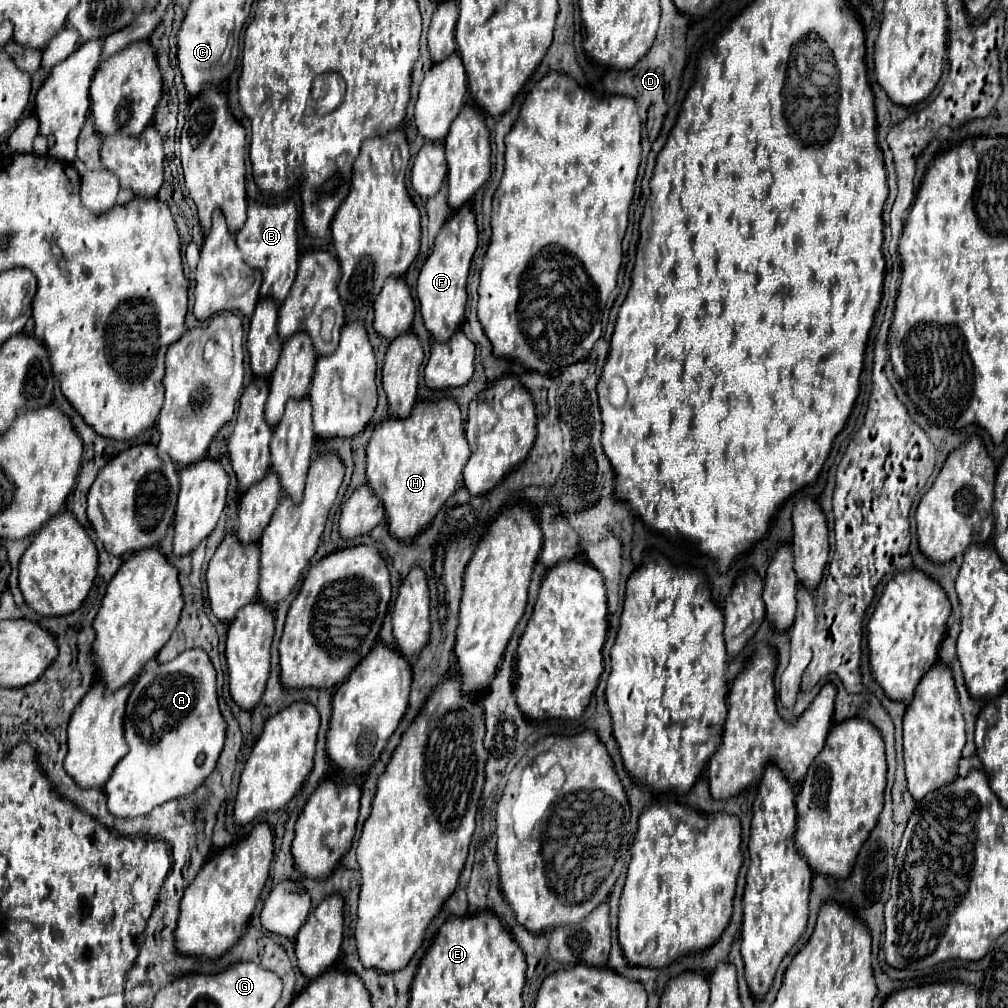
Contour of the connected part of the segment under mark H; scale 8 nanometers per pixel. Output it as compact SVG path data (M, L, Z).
M443 399L439 403L419 401L407 419L387 419L375 427L367 445L367 485L377 497L383 499L387 525L395 539L411 541L435 519L441 505L451 497L451 493L455 493L463 465L469 461L469 451L471 447L465 439L461 411L453 399Z

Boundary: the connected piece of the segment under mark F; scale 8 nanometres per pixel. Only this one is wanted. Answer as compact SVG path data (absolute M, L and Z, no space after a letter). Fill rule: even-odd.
M467 205L459 211L455 211L443 229L439 231L433 253L425 261L419 281L417 281L417 293L421 301L421 313L427 331L437 339L437 341L449 341L451 335L459 329L461 317L465 313L467 305L467 275L471 267L471 257L477 249L477 225L475 225L475 213Z

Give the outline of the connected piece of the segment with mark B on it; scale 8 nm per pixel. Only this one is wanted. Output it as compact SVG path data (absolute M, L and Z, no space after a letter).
M291 199L277 205L261 205L257 201L249 201L247 205L247 223L235 235L237 247L243 253L243 259L249 267L259 269L263 275L261 281L261 297L273 299L277 305L283 305L283 297L287 297L295 275L297 275L297 209Z

